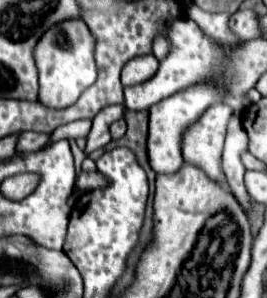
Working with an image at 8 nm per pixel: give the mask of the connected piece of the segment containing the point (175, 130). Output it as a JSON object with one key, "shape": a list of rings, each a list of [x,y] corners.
{"shape":[[[195,85],[189,87],[173,97],[167,97],[165,101],[153,105],[149,109],[149,133],[147,133],[147,155],[149,155],[149,167],[159,175],[171,175],[173,171],[179,171],[183,165],[181,157],[181,135],[183,131],[195,123],[207,107],[213,103],[221,103],[223,93],[217,85]]]}

